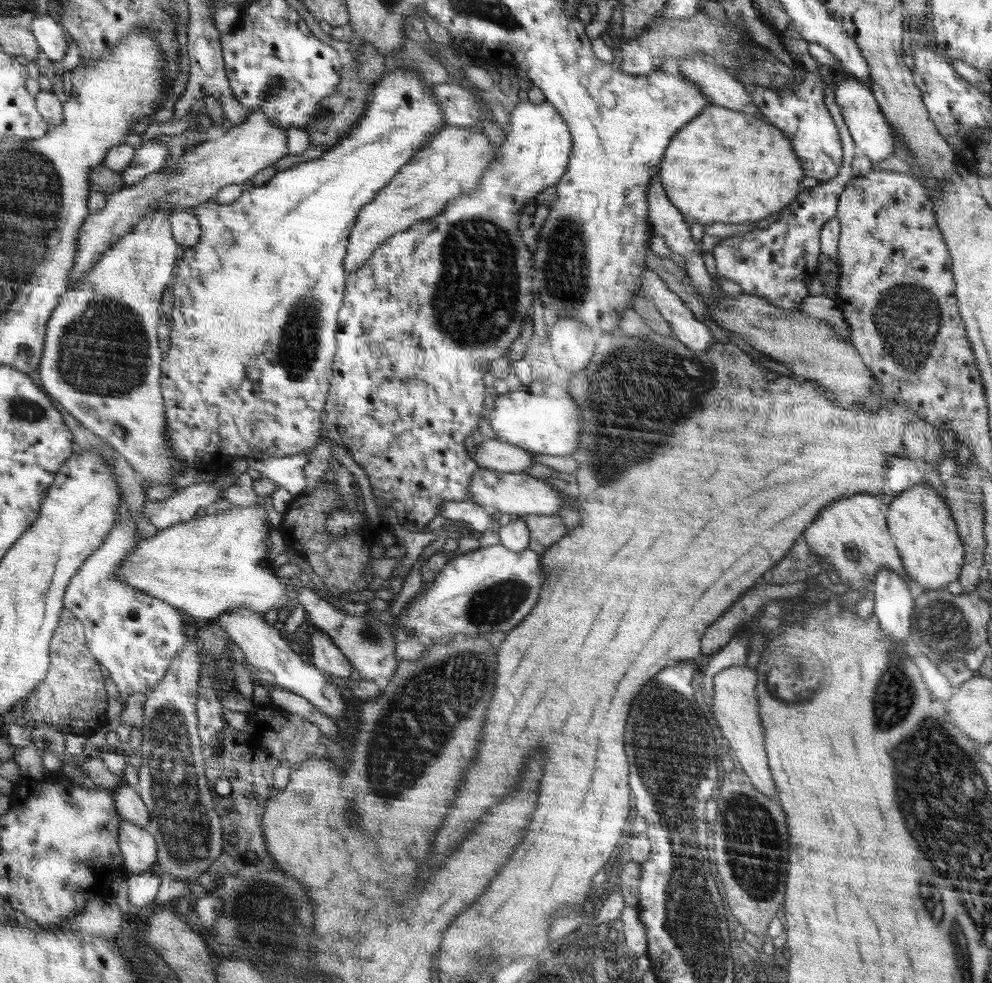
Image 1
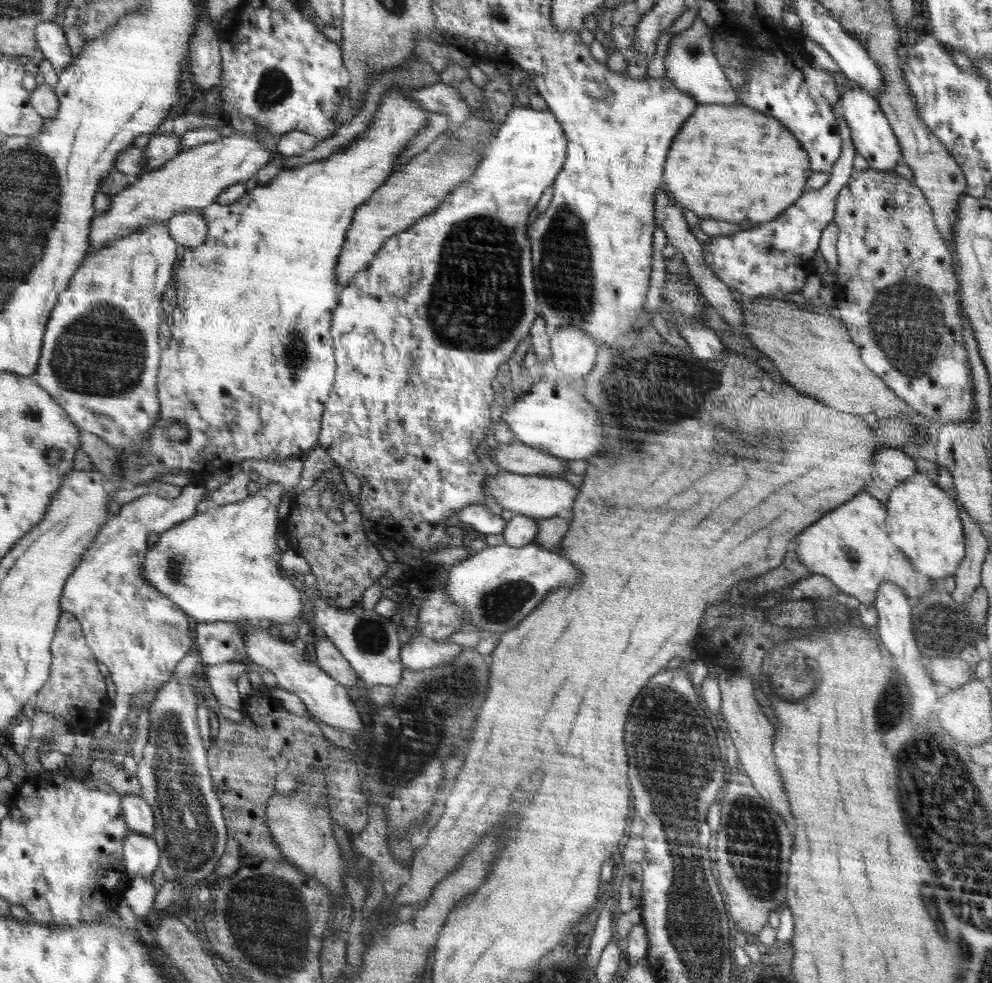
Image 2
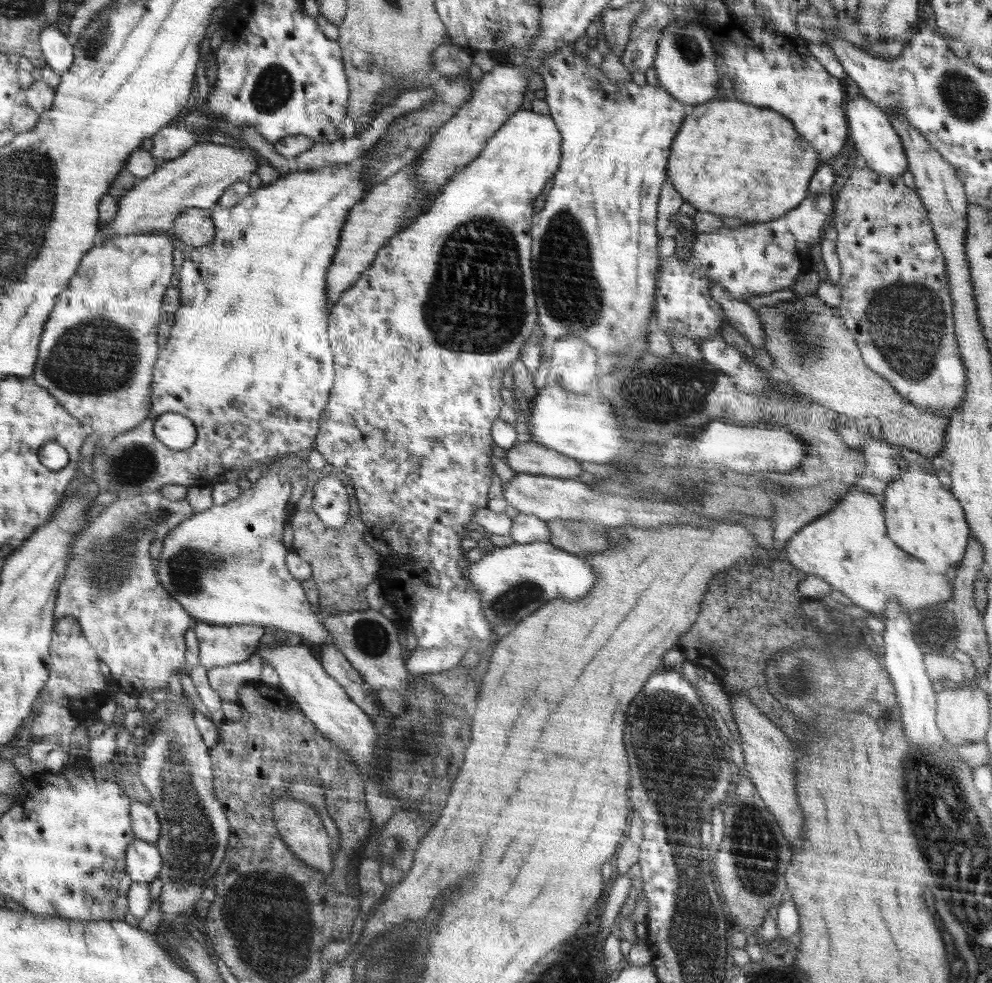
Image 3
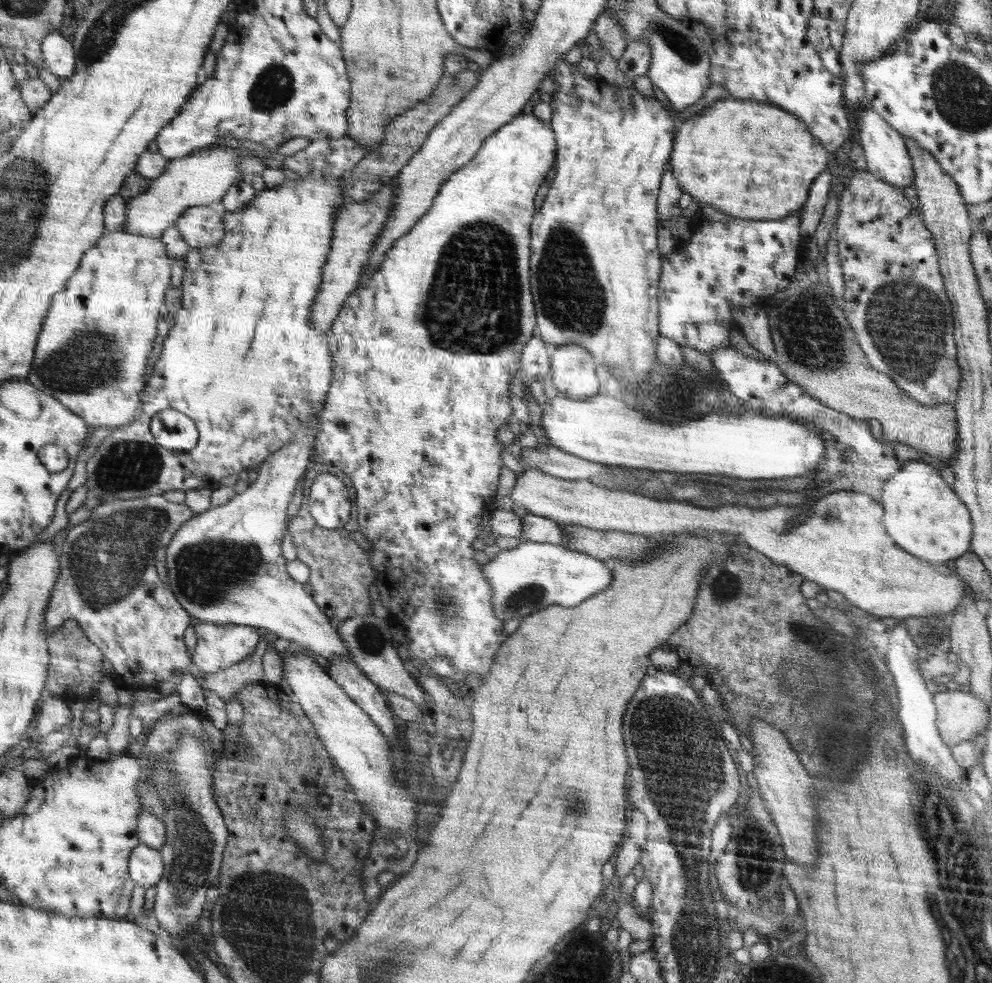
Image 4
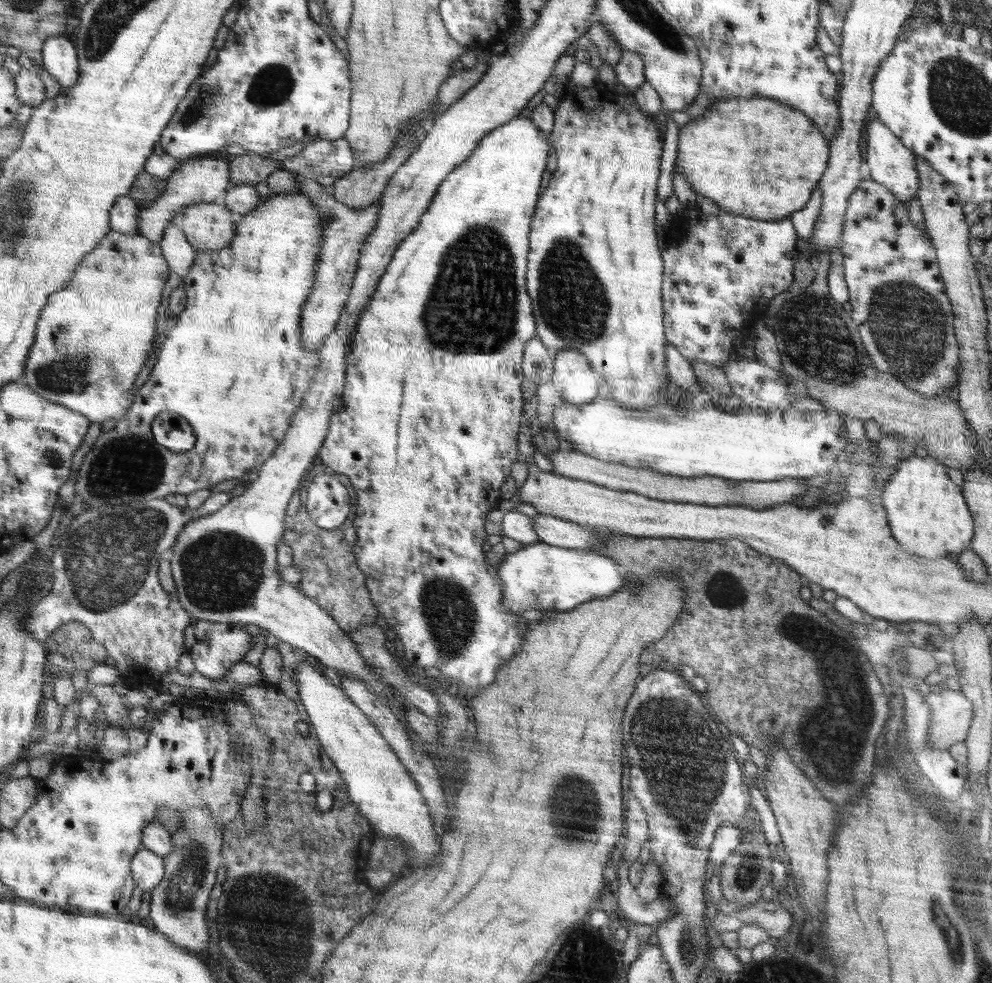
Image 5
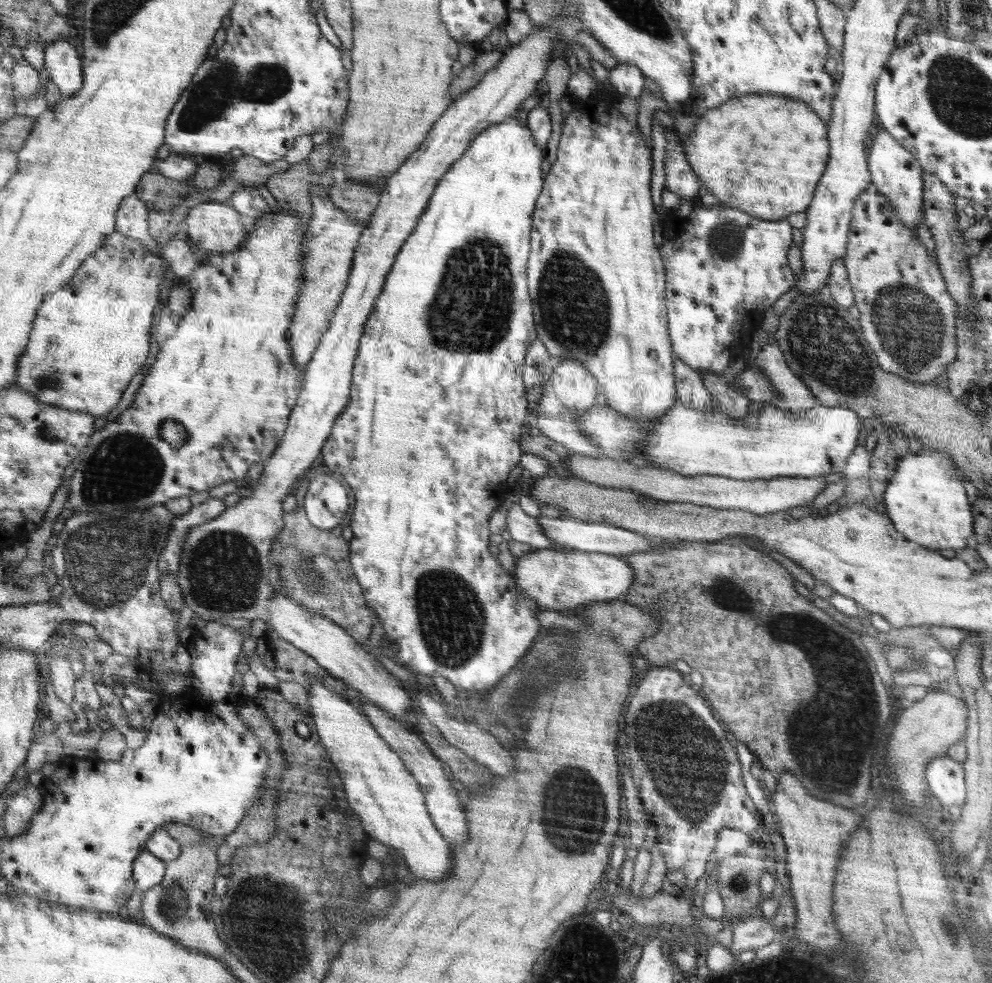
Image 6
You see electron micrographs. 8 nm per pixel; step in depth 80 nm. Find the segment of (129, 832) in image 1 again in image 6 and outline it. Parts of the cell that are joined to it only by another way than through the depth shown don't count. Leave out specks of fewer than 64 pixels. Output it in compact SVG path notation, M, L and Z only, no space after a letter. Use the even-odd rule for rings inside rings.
M150 851L142 852L133 862L133 878L136 880L136 890L144 892L162 882L165 875L166 862L154 856Z

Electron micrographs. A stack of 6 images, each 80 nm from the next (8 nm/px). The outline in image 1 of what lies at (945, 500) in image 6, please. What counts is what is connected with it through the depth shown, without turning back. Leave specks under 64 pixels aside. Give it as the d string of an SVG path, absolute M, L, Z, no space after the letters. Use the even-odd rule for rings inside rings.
M928 481L913 484L908 490L894 495L889 505L887 522L890 524L889 533L892 534L893 542L904 560L905 573L913 580L915 593L944 589L950 582L959 580L960 568L963 568L965 562L964 543L958 538L957 523L952 511L948 510L944 500L934 492Z

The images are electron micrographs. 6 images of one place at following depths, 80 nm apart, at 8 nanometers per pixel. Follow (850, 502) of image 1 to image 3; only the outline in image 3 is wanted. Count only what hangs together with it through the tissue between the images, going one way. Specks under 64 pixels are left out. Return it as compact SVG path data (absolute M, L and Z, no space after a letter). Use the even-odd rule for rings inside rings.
M852 489L837 504L804 526L782 550L773 550L773 520L735 514L735 521L746 527L772 556L788 559L806 574L823 578L840 590L853 604L881 615L888 601L898 601L906 614L928 605L950 603L953 584L946 573L933 572L925 563L902 550L888 535L884 507L868 493Z

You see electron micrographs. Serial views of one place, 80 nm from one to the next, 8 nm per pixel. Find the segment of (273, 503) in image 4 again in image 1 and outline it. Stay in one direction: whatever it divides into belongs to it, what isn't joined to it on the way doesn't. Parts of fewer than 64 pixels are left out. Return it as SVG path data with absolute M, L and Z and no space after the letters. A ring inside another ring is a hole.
M261 500L254 506L234 505L230 511L220 515L199 513L192 520L159 530L154 536L138 541L117 568L117 579L136 590L170 603L170 606L183 610L201 623L214 620L222 613L238 607L250 609L262 616L272 610L279 612L290 604L288 600L291 598L288 598L288 588L280 584L280 577L276 578L268 568L268 550L264 546L264 538L268 536L270 524L264 528L266 523L266 512Z

